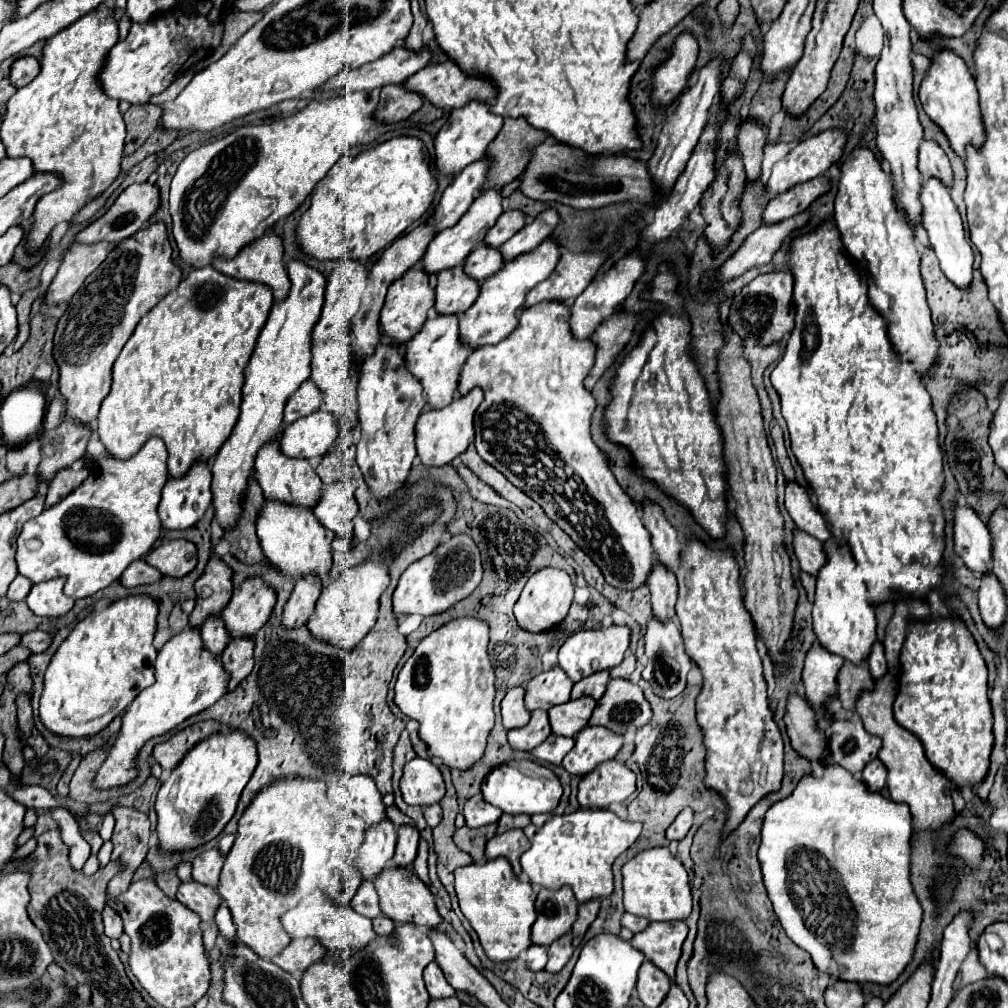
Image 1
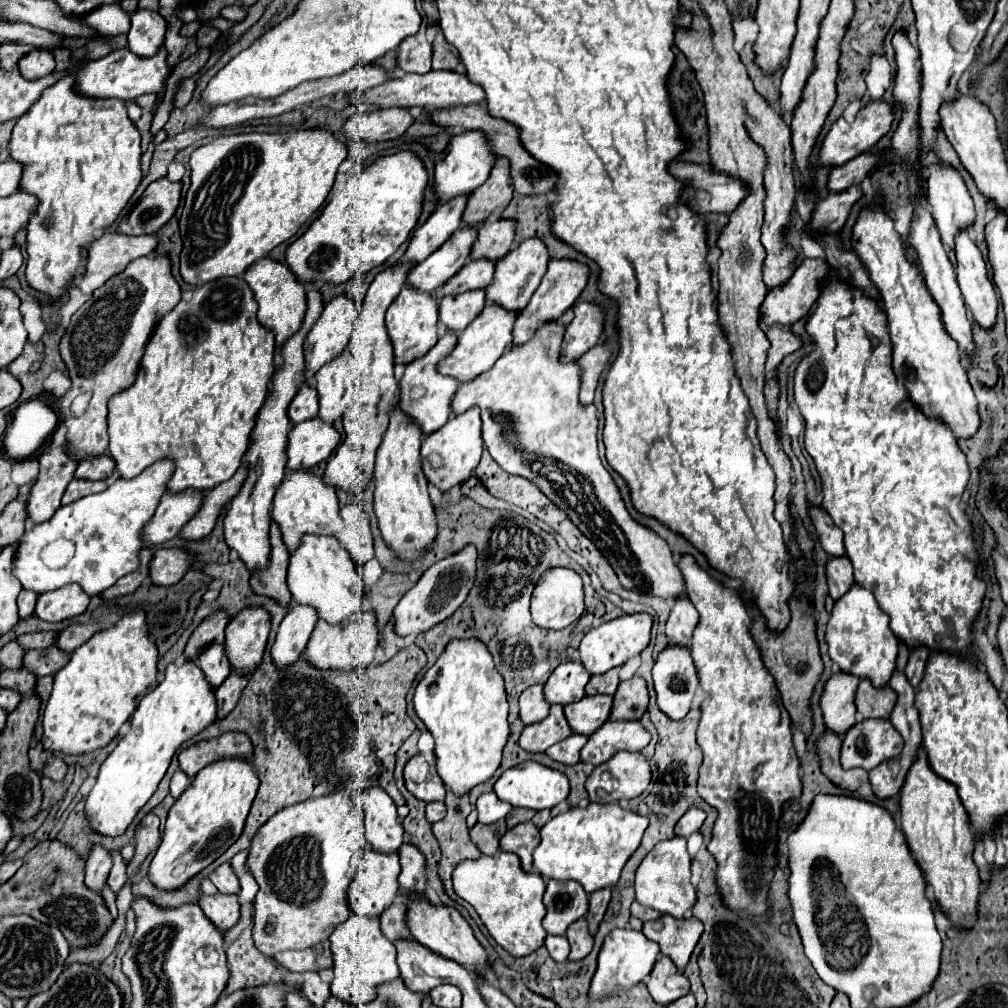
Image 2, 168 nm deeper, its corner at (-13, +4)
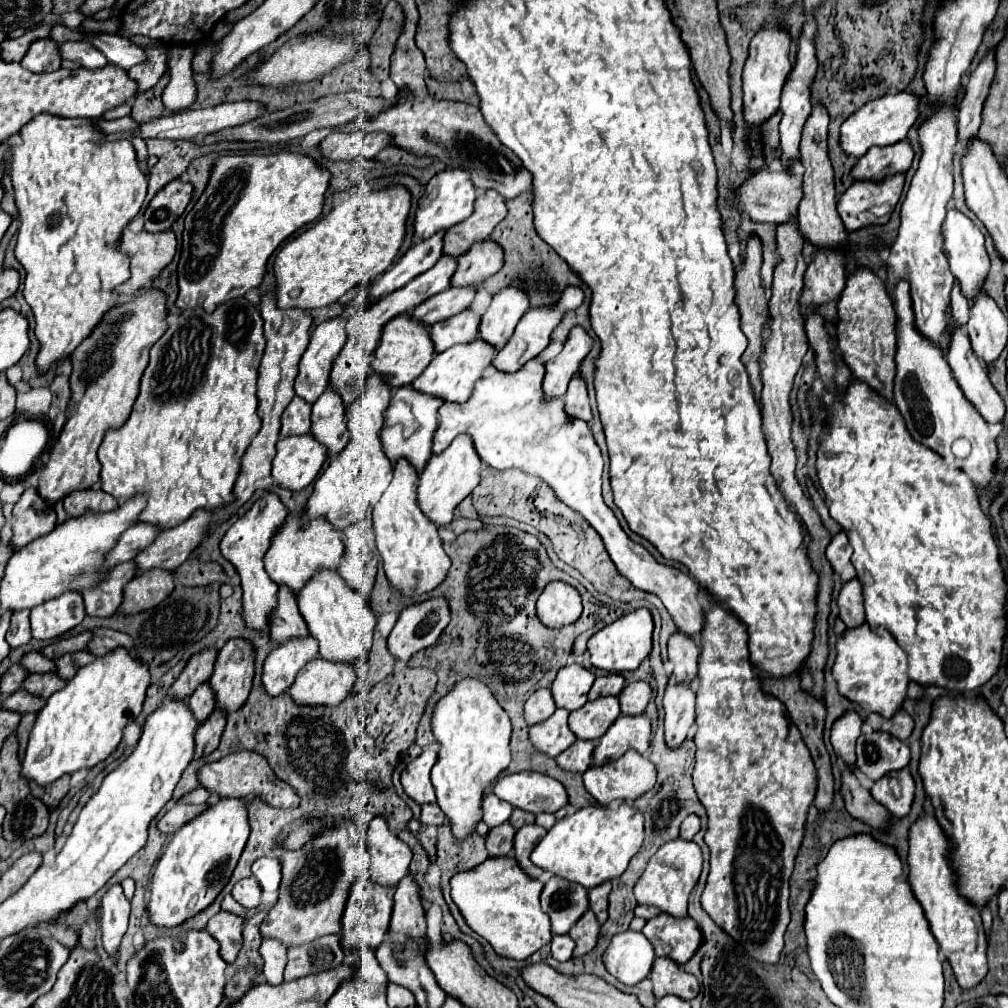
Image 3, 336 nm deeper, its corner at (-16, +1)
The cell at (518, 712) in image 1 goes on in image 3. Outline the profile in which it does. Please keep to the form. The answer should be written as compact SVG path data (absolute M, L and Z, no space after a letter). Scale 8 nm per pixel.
M538 689L536 693L530 695L530 699L524 705L524 717L528 725L546 721L554 711L556 711L556 705L552 701L550 689Z

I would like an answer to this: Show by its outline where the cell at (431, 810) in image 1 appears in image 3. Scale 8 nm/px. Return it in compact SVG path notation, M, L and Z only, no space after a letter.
M436 803L432 805L422 805L422 815L420 815L420 821L424 825L442 825L444 823L444 813L440 811L440 807Z

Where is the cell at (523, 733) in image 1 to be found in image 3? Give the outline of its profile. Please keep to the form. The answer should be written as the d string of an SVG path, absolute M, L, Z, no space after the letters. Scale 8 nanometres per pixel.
M556 709L554 715L542 723L536 723L530 727L530 741L532 745L546 753L548 757L560 755L564 749L568 749L574 741L576 735L568 727L568 711Z

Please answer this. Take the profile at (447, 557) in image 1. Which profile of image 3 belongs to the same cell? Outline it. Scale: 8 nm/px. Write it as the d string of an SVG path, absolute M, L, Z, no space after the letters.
M442 597L406 607L388 635L388 651L408 661L414 653L436 643L440 633L450 621L448 605Z

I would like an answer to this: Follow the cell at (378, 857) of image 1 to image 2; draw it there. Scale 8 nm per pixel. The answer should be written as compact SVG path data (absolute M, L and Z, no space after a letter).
M367 846L365 852L363 852L363 860L361 860L359 872L357 872L355 880L349 886L351 910L355 914L361 914L361 916L379 916L397 898L397 892L399 892L399 882L397 882L399 872L401 872L401 866L399 866L397 852L383 854L383 852L373 850L371 846Z

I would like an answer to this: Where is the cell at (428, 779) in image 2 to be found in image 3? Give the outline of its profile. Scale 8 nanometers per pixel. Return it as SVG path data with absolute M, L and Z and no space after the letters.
M424 749L420 757L410 761L402 771L402 785L408 797L416 803L436 803L436 793L430 783L430 769L438 761L438 753L432 749Z

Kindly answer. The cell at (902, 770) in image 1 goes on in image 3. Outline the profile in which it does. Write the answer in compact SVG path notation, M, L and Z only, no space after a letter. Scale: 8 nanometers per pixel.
M928 809L910 829L910 853L908 853L908 881L914 897L924 909L930 931L944 955L950 963L952 973L962 989L976 987L988 973L986 965L986 939L982 929L980 911L972 907L966 899L962 899L956 891L954 871L948 867L948 839L942 827L936 823L932 809Z

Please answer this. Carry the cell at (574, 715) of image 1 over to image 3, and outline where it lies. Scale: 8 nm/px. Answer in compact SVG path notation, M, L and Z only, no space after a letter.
M600 697L594 701L586 701L580 709L570 713L568 725L570 731L578 739L600 739L606 729L616 721L620 715L620 705L616 697Z

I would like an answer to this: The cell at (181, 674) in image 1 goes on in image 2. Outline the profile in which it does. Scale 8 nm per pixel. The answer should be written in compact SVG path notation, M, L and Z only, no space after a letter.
M181 658L167 666L161 684L145 696L131 722L133 728L121 738L117 748L103 762L97 782L87 796L85 810L91 818L93 830L119 836L135 818L137 810L153 796L157 784L169 768L175 750L203 728L207 728L217 716L215 688L207 682L205 672L197 660Z

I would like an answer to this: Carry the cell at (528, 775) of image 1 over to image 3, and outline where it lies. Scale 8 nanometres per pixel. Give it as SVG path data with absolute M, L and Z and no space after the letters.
M536 771L498 777L494 793L510 805L530 813L556 813L568 803L564 785Z

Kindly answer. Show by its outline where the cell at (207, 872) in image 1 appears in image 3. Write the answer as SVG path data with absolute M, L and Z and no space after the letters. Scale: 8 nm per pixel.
M246 877L232 887L232 897L246 909L254 909L260 905L262 889L254 877Z

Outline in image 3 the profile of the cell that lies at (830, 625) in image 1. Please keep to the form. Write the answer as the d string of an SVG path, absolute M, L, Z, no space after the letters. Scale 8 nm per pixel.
M868 623L856 631L846 631L836 645L836 663L832 675L842 697L854 705L864 705L868 713L878 713L890 719L906 701L908 691L908 657L890 635L872 635Z

